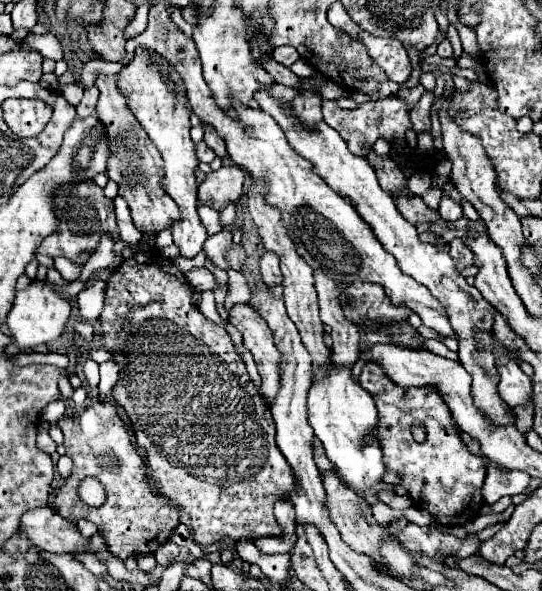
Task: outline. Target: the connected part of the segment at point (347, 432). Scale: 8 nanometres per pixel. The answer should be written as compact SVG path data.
M333 363L329 371L317 371L317 379L309 391L309 425L315 431L315 437L323 443L325 455L335 463L339 479L349 483L351 489L365 491L365 497L371 501L379 501L377 495L371 495L369 489L375 483L381 483L385 473L385 465L381 463L381 449L377 443L367 443L367 437L373 433L377 425L377 409L373 397L353 379L349 371L333 371Z

